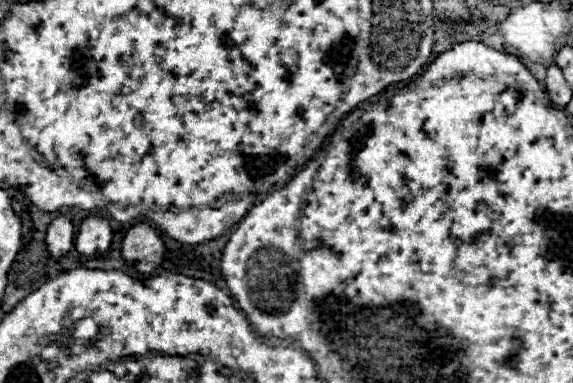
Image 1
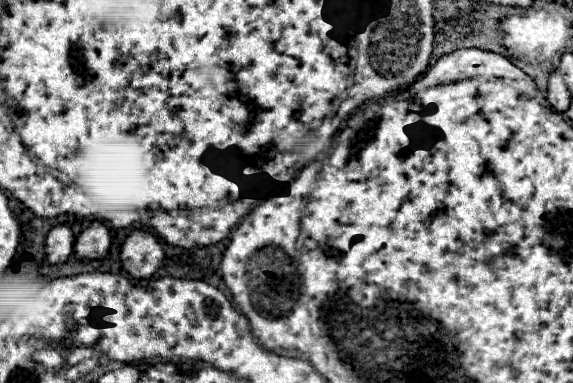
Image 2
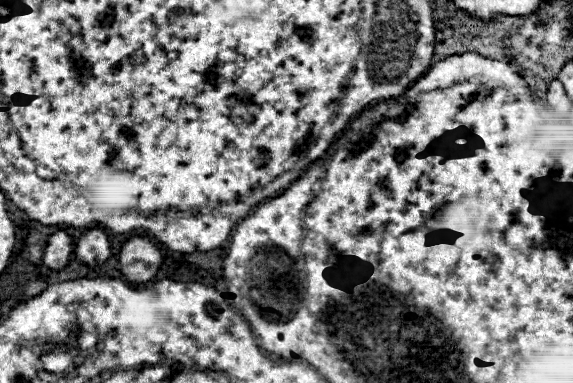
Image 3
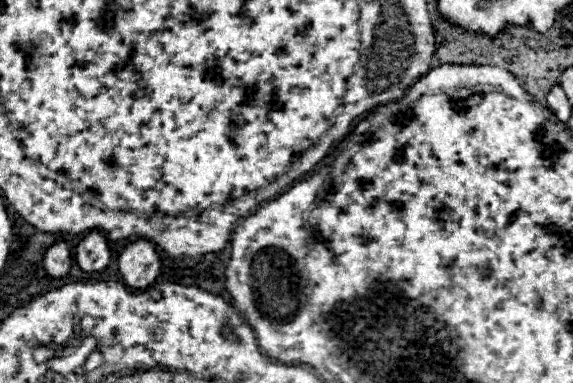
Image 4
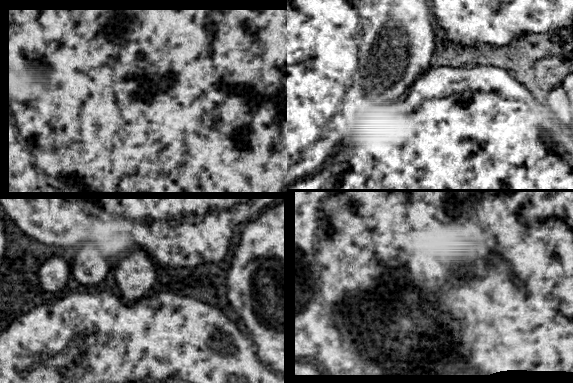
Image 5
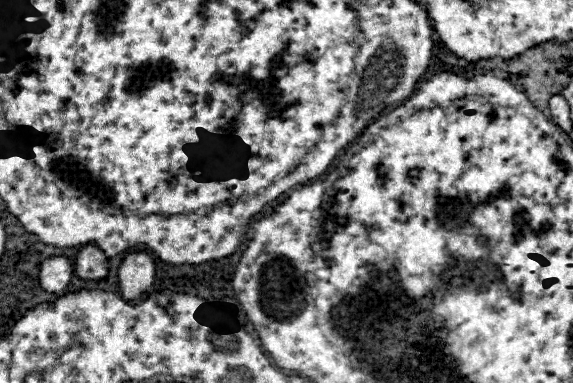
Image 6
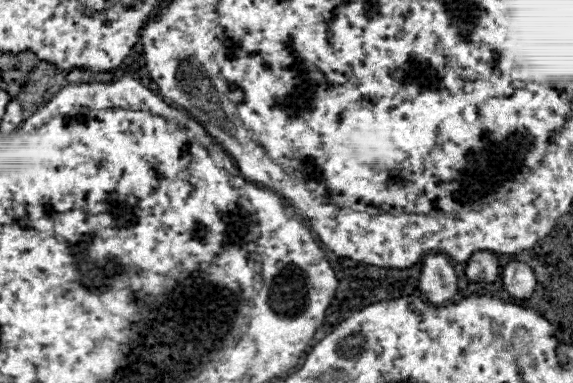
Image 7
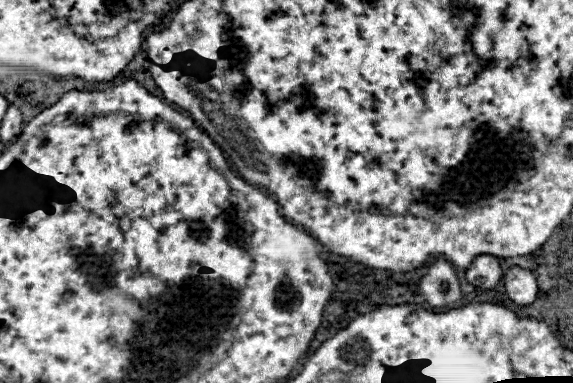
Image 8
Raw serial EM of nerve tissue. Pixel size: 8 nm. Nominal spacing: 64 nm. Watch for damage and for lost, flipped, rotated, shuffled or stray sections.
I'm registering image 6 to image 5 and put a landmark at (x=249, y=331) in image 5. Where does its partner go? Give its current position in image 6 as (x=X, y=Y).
(x=252, y=324)

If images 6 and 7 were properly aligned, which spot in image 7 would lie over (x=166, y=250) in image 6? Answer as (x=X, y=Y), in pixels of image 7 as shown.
(x=406, y=250)

